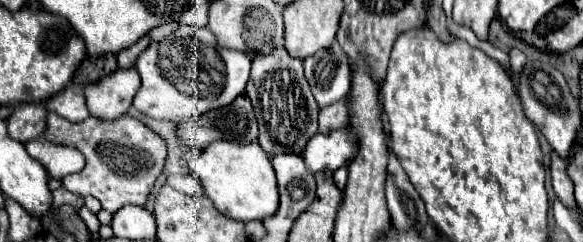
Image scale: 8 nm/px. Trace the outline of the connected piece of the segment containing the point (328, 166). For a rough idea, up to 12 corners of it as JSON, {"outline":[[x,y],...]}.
{"outline":[[349,128],[315,134],[303,152],[311,174],[335,172],[353,158]]}

